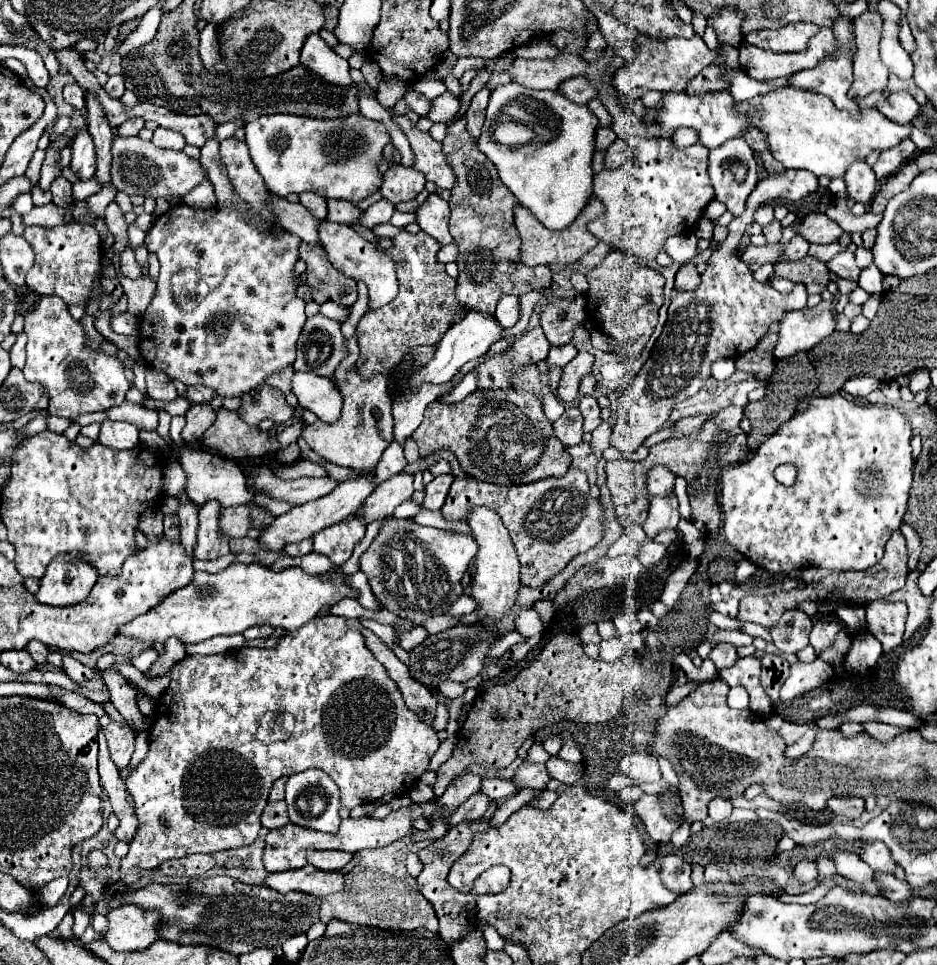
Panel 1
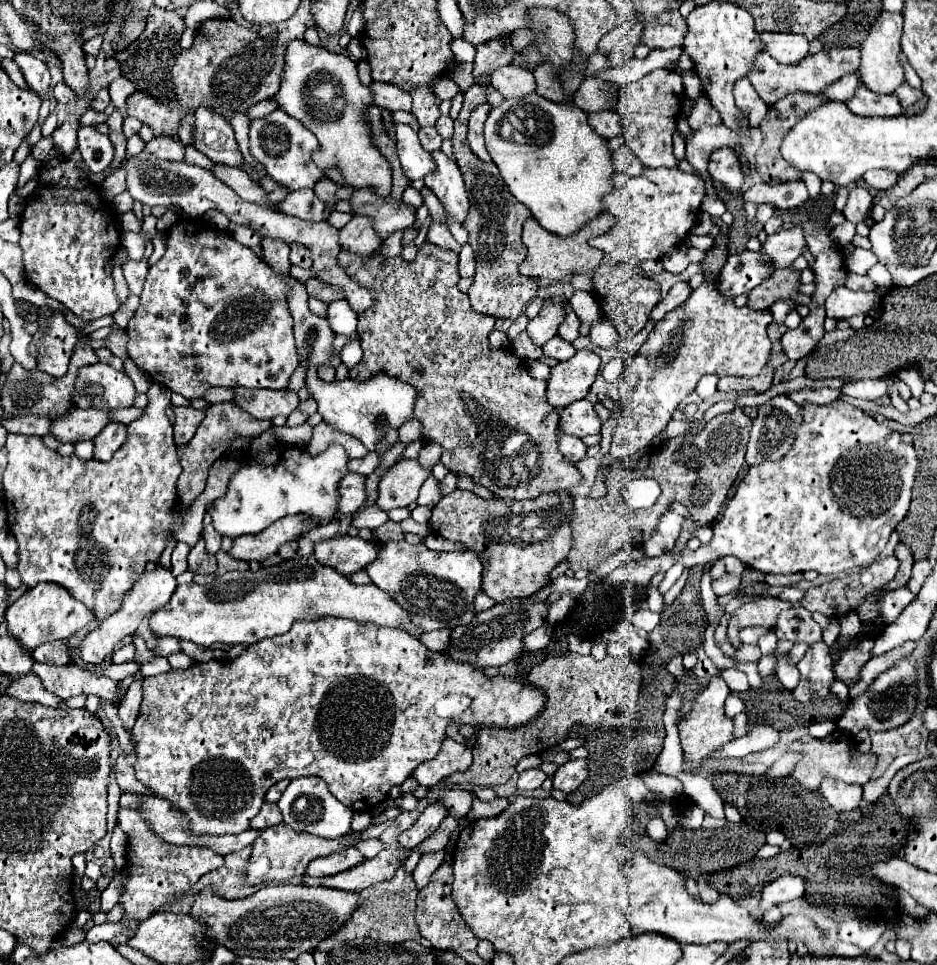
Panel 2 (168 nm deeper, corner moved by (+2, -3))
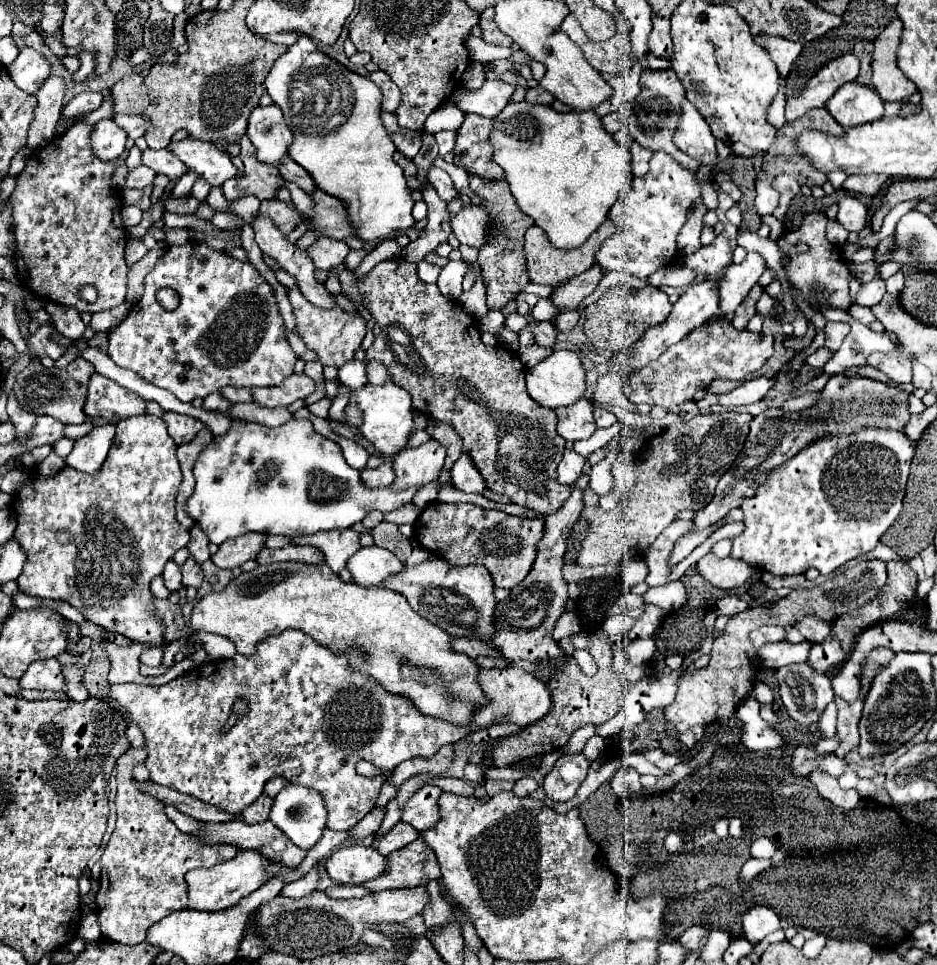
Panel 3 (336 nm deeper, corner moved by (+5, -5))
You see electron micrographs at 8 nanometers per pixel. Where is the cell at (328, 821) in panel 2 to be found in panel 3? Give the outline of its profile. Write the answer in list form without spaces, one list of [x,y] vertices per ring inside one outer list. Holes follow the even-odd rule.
[[[288,783],[274,797],[272,811],[270,811],[270,821],[280,831],[284,831],[294,845],[298,845],[300,849],[310,849],[318,843],[318,839],[322,837],[322,833],[326,829],[326,809],[324,809],[324,803],[322,803],[322,797],[318,795],[318,791],[302,787],[302,785]]]

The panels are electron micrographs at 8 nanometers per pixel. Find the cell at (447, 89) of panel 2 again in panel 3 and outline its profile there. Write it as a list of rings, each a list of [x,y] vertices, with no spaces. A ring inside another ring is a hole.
[[[484,81],[478,91],[462,91],[454,93],[454,101],[458,109],[466,113],[476,113],[482,117],[496,119],[504,105],[510,101],[516,85],[508,85],[504,81]]]

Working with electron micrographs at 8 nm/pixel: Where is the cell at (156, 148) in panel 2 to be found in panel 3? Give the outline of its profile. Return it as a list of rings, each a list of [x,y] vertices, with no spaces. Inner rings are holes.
[[[146,149],[144,155],[142,155],[142,161],[144,161],[146,167],[154,169],[156,173],[168,175],[170,181],[178,181],[188,171],[188,167],[174,153],[170,153],[168,149],[160,149],[160,151]]]

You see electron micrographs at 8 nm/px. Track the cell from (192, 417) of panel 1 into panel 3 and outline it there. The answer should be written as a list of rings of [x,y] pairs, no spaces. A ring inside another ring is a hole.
[[[164,413],[164,423],[168,427],[168,433],[170,437],[174,439],[176,445],[182,445],[186,443],[188,439],[194,439],[196,433],[204,427],[202,421],[194,419],[194,417],[188,417],[188,415],[178,415],[178,413]]]

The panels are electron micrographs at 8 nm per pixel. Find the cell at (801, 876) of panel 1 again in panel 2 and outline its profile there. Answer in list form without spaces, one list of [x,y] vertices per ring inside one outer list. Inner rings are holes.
[[[781,875],[773,883],[769,883],[763,889],[763,899],[761,899],[761,909],[767,911],[773,905],[779,905],[783,901],[797,899],[805,893],[805,879],[795,877],[795,875]]]

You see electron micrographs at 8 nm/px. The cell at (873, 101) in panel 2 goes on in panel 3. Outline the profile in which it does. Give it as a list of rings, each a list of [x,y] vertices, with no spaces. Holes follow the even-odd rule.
[[[846,83],[846,87],[840,87],[830,101],[826,101],[826,111],[838,119],[842,127],[856,127],[862,123],[876,121],[884,115],[882,99],[876,91],[854,83]]]

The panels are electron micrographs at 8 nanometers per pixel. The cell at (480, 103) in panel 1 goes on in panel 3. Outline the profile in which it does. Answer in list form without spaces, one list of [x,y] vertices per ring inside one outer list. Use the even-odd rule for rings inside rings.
[[[466,115],[464,125],[458,131],[454,147],[454,165],[480,179],[504,179],[502,167],[492,159],[492,145],[488,135],[494,121],[480,115]]]

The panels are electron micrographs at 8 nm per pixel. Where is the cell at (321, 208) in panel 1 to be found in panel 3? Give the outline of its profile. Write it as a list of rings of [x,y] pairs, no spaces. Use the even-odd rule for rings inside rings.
[[[278,199],[262,201],[260,209],[258,209],[258,215],[268,217],[284,235],[294,231],[298,217],[302,217],[296,209],[292,209],[290,205],[286,205],[284,201],[278,201]]]

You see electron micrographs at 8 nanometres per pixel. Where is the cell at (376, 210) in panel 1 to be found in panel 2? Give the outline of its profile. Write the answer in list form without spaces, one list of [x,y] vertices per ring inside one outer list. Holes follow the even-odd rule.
[[[353,215],[353,219],[339,231],[339,243],[353,253],[373,253],[383,241],[377,237],[371,217]]]

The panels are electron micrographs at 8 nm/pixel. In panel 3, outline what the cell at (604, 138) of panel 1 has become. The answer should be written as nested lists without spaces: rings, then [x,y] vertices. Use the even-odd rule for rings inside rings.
[[[608,113],[608,115],[604,115],[602,117],[602,125],[604,125],[604,129],[608,131],[608,133],[616,133],[622,125],[620,125],[620,119],[618,119],[618,113]]]

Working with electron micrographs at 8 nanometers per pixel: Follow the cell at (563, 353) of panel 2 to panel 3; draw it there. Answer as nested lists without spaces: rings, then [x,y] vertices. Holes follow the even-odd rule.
[[[534,321],[532,323],[532,331],[534,331],[534,341],[538,345],[544,347],[554,347],[556,343],[556,329],[550,321]]]

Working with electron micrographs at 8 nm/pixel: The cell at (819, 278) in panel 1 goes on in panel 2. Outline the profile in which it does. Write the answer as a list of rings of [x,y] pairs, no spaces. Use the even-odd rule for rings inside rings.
[[[791,267],[777,269],[773,273],[773,277],[769,277],[769,281],[763,281],[761,287],[749,291],[747,307],[751,307],[751,309],[769,309],[779,299],[797,297],[799,287],[801,287],[799,275],[801,275],[801,271],[791,269]]]

